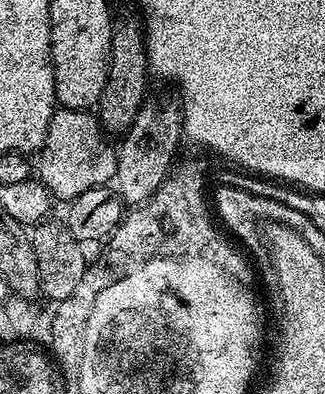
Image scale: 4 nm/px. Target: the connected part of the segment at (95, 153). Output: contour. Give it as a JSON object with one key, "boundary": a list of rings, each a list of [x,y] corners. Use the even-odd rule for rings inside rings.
{"boundary":[[[57,108],[50,120],[50,128],[46,128],[46,140],[38,151],[38,181],[46,187],[53,199],[71,200],[82,196],[82,192],[90,192],[90,188],[109,185],[116,177],[117,147],[110,143],[109,135],[100,124],[99,117],[87,110],[65,110]]]}

